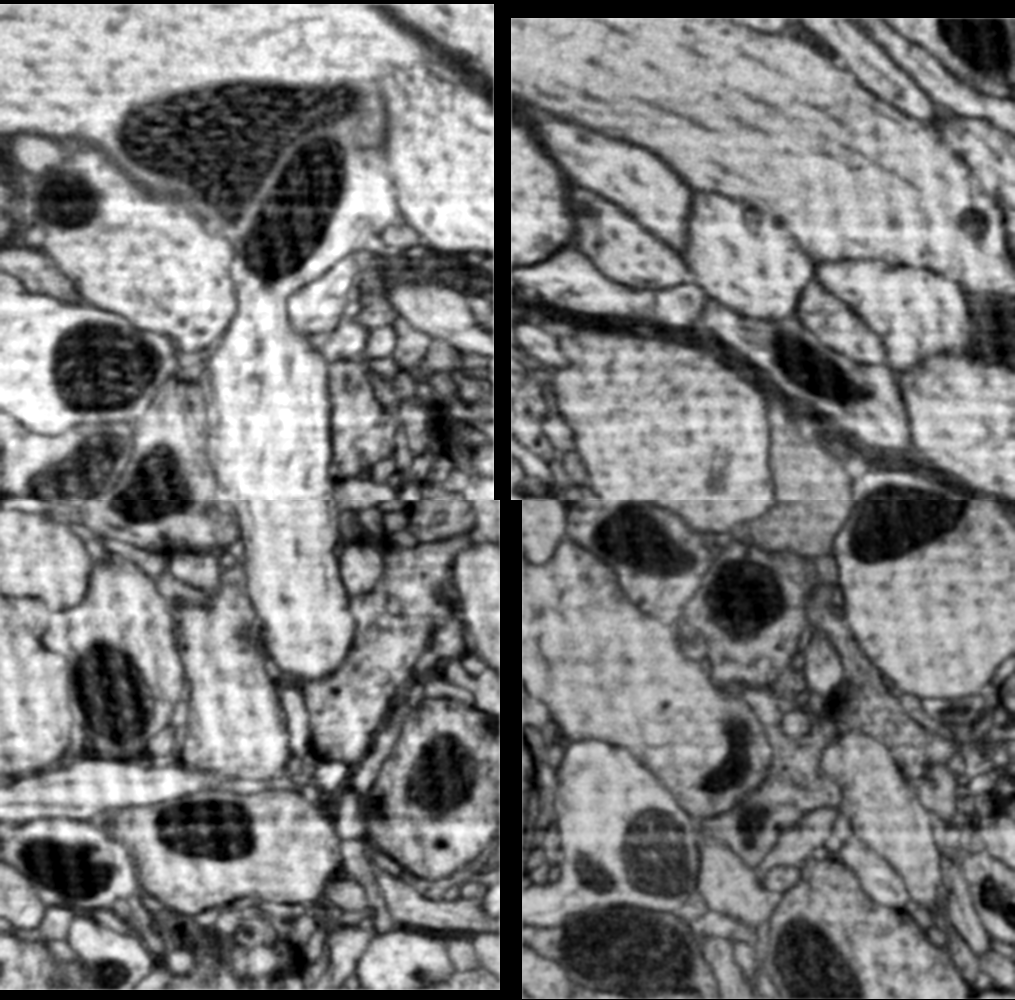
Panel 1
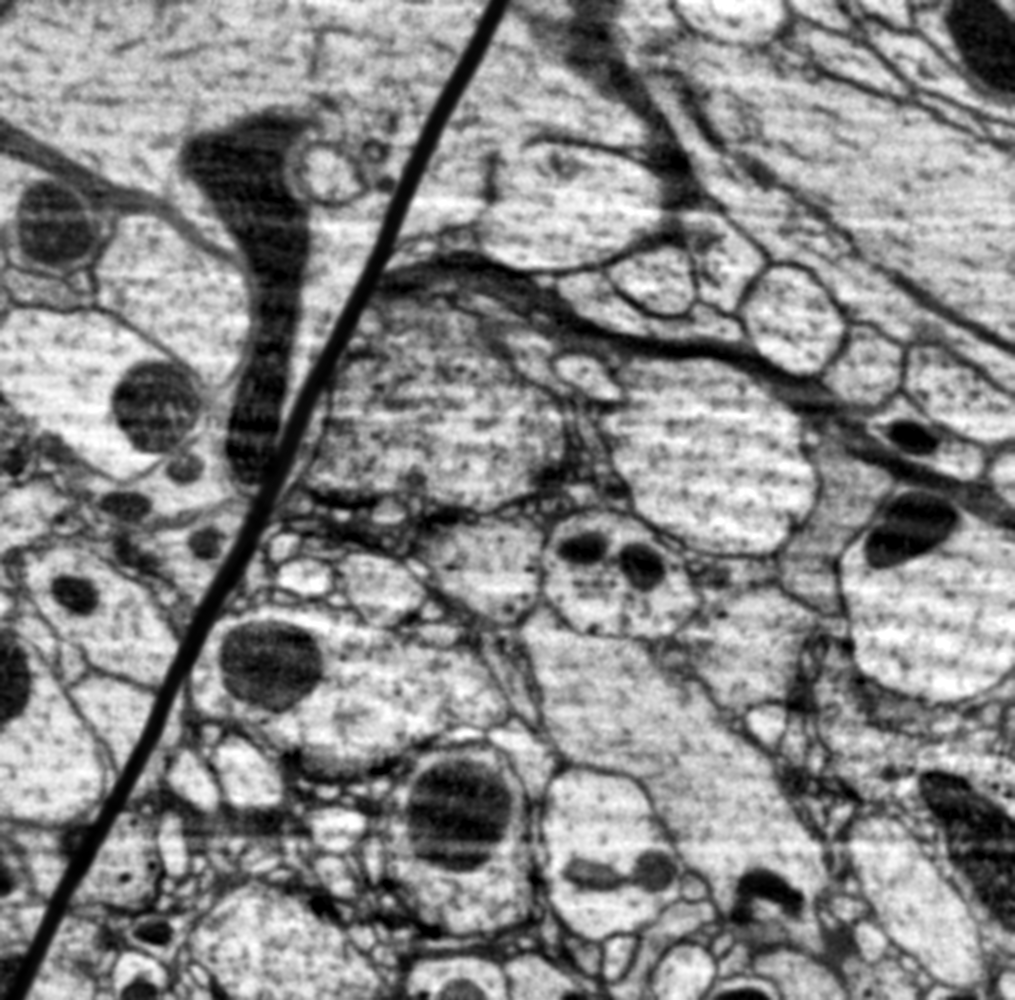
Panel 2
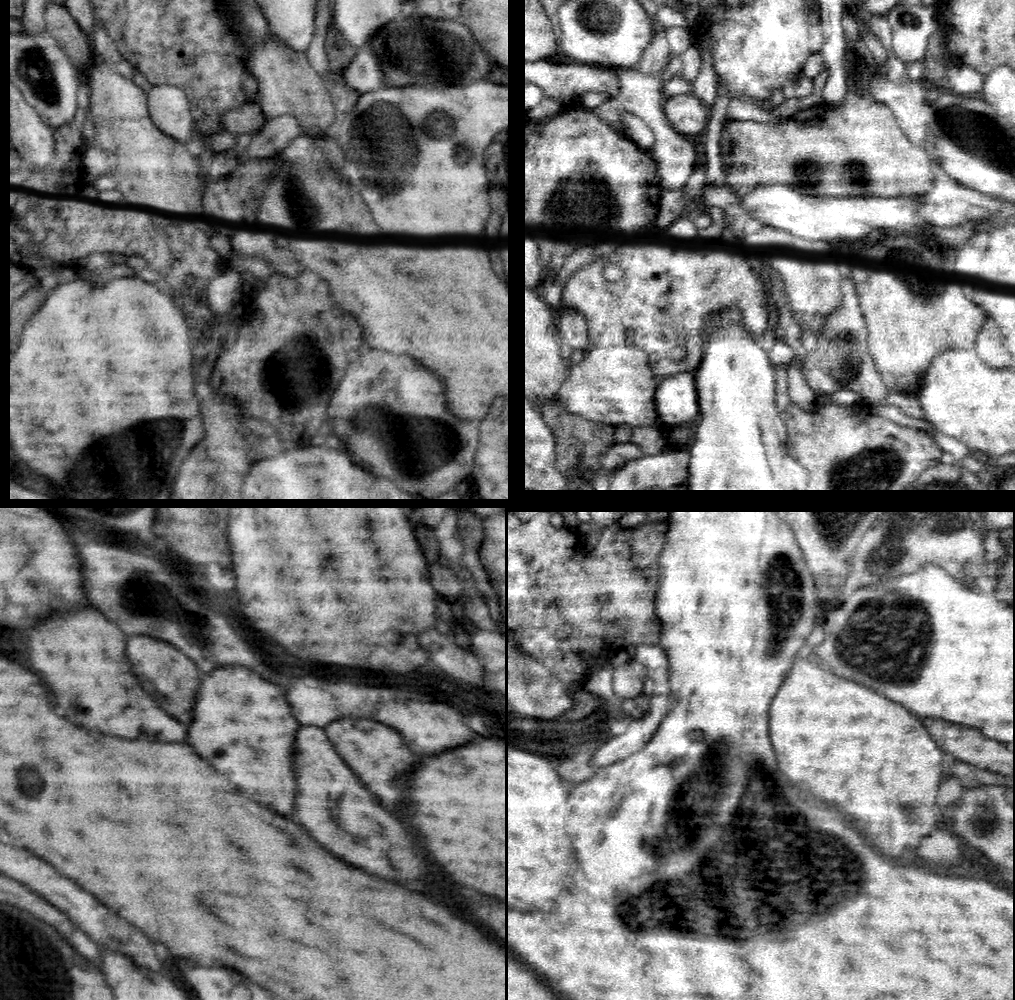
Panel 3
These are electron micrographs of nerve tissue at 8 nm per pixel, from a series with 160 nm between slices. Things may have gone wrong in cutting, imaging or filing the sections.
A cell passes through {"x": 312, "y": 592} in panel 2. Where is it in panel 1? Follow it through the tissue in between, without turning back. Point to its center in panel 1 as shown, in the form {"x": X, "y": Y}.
{"x": 360, "y": 566}

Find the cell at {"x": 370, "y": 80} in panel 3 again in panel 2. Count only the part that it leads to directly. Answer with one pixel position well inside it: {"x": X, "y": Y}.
{"x": 617, "y": 956}

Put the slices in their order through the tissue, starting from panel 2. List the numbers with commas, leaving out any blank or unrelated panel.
2, 3, 1

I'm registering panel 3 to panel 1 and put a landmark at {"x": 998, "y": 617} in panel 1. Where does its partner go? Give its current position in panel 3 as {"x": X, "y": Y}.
{"x": 45, "y": 362}

